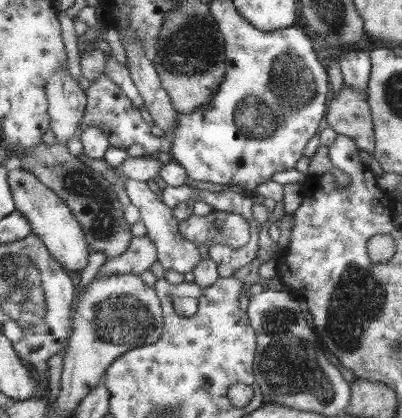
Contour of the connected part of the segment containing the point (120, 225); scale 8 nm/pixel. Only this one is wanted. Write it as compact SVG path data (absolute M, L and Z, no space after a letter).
M40 142L31 148L20 150L16 156L20 159L23 170L35 174L44 186L54 190L70 206L76 221L83 227L88 246L107 258L120 257L127 252L134 236L130 235L130 225L126 223L122 204L116 197L118 187L110 184L102 173L88 167L84 161L70 154L66 144L58 142L52 145Z

